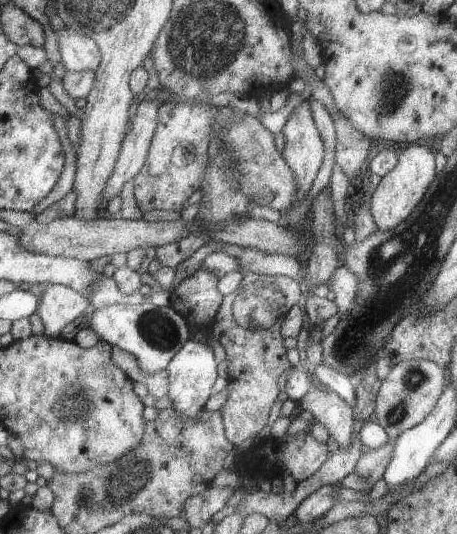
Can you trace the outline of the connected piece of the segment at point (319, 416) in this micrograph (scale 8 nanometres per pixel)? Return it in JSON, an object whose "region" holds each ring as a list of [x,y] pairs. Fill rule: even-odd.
{"region":[[[313,387],[299,404],[314,416],[315,422],[328,429],[340,449],[352,443],[353,407],[344,403],[334,391]]]}

